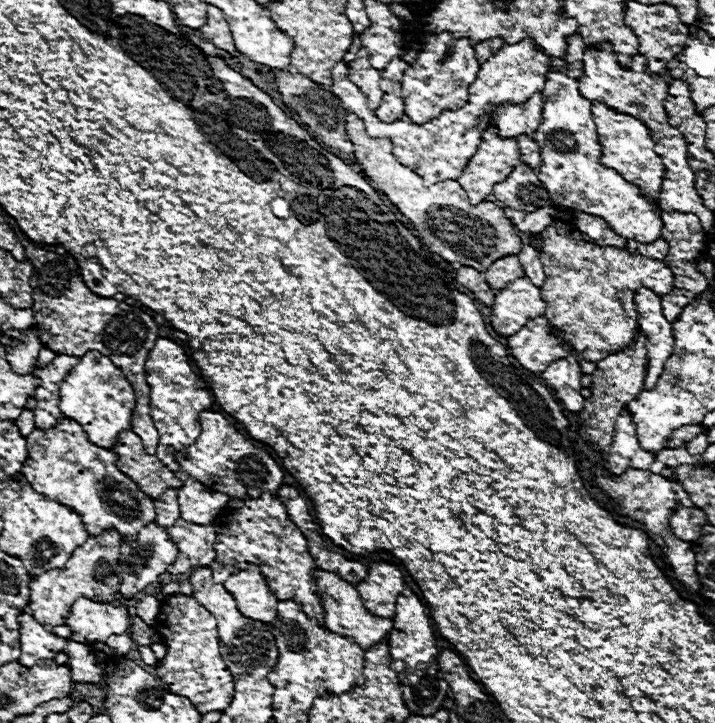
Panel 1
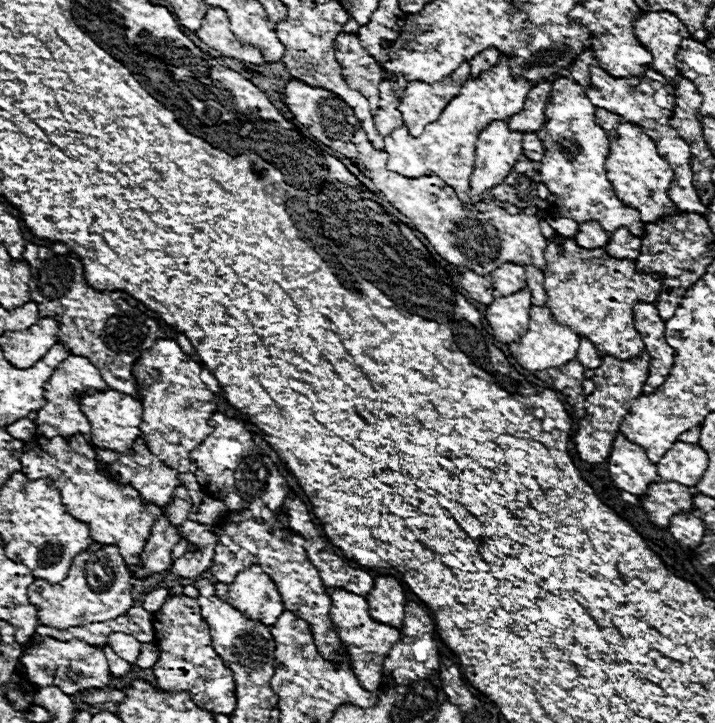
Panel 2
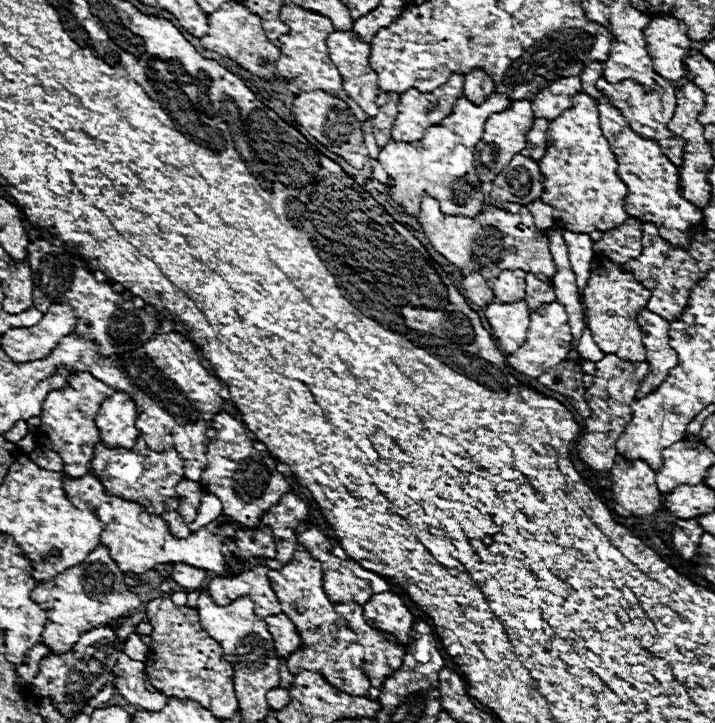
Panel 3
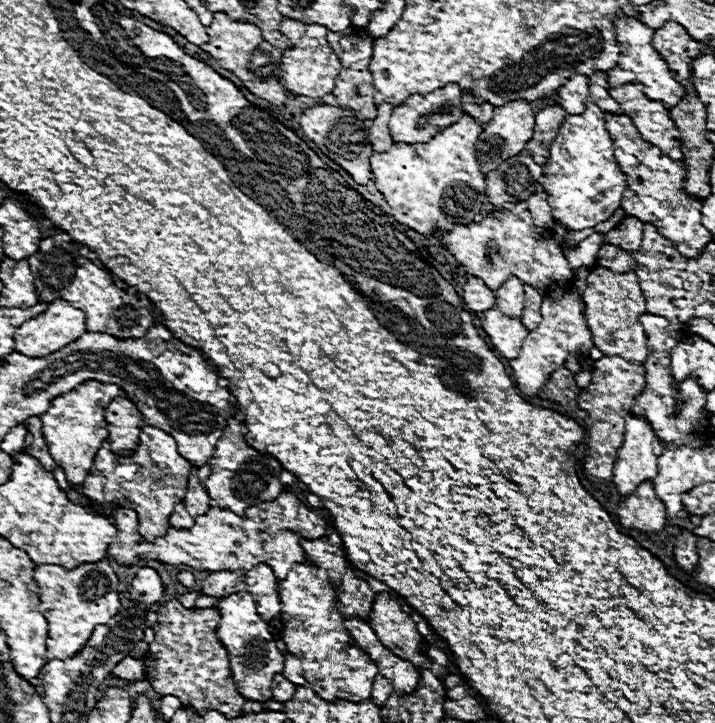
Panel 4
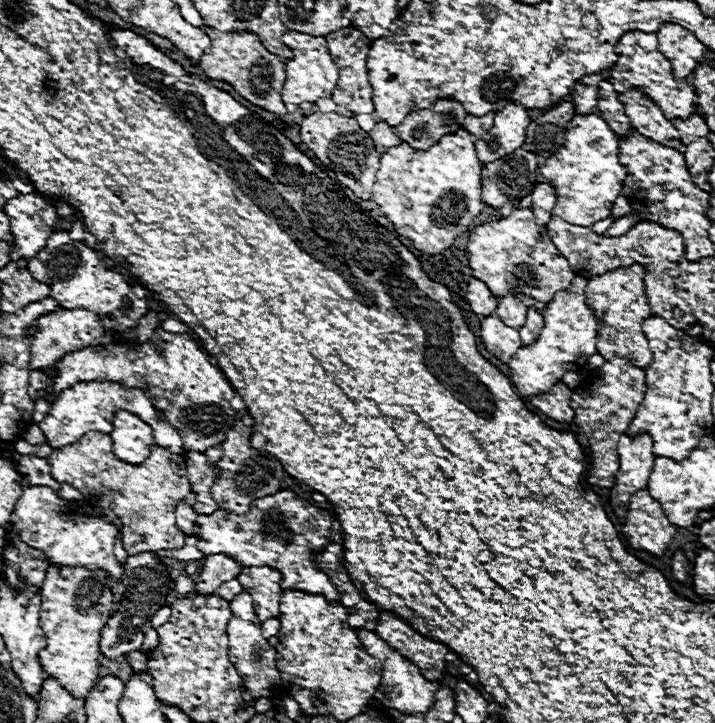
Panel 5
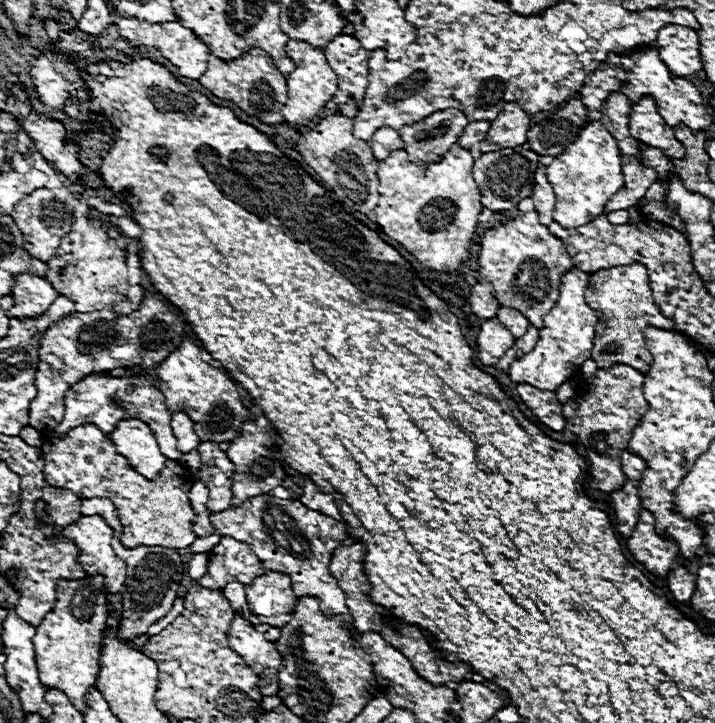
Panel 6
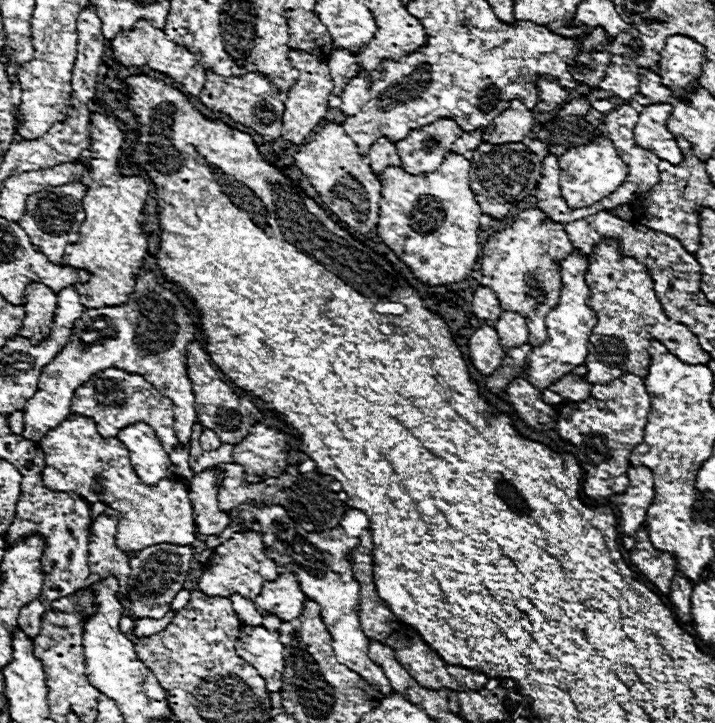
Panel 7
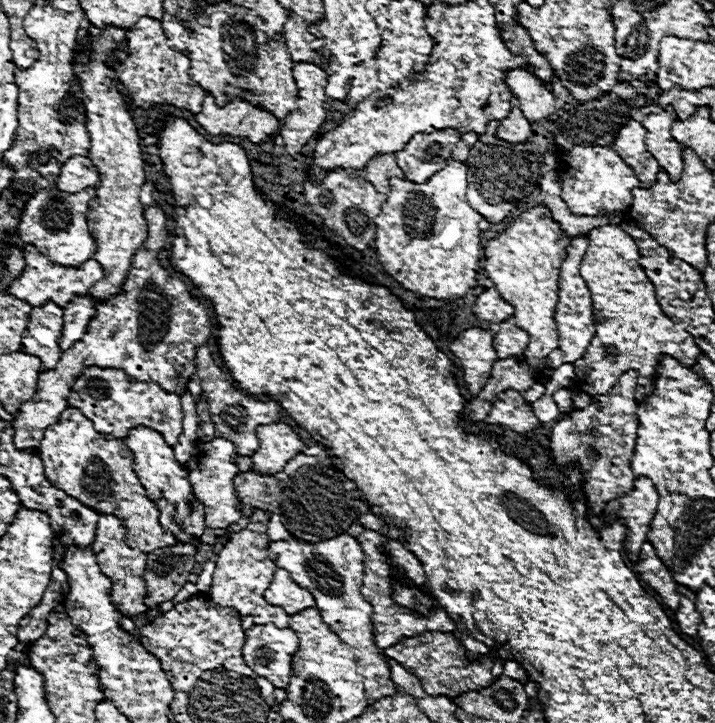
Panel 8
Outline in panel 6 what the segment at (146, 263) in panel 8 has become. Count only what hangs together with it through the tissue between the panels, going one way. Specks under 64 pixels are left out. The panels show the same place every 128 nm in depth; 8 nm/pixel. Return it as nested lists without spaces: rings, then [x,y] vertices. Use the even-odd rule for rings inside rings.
[[[144,294],[144,302],[140,308],[128,316],[116,316],[108,310],[88,312],[88,314],[68,314],[66,318],[54,322],[42,336],[40,342],[40,362],[34,374],[36,398],[30,406],[30,426],[40,434],[48,436],[56,422],[64,416],[64,392],[78,380],[86,378],[96,370],[114,370],[116,366],[144,366],[152,368],[160,364],[186,336],[186,322],[172,314],[170,308],[154,298],[152,294]],[[174,414],[174,418],[172,418],[172,430],[174,430],[174,434],[176,434],[178,442],[180,442],[180,450],[184,454],[194,450],[200,444],[200,440],[196,438],[196,434],[192,430],[192,420],[188,420],[186,414]],[[56,420],[56,422],[46,422]]]

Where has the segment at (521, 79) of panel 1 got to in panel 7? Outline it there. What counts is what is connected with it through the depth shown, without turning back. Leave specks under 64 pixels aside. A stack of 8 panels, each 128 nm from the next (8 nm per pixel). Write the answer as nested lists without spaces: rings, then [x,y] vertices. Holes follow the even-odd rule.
[[[450,152],[436,172],[424,172],[420,176],[414,176],[408,174],[402,166],[388,166],[378,174],[382,186],[378,236],[406,266],[412,268],[414,276],[424,284],[442,286],[442,284],[460,282],[470,274],[472,266],[480,256],[478,218],[482,216],[482,210],[470,188],[468,170],[470,170],[470,160],[466,160],[456,152]]]

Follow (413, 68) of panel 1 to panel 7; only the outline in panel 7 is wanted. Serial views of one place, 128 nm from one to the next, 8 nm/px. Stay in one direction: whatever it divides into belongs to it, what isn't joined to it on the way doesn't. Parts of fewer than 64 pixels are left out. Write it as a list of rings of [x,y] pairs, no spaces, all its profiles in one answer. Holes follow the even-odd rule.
[[[440,118],[420,130],[412,130],[408,138],[400,140],[396,148],[400,150],[402,166],[410,174],[422,174],[438,170],[450,146],[462,136],[464,130],[452,118]]]

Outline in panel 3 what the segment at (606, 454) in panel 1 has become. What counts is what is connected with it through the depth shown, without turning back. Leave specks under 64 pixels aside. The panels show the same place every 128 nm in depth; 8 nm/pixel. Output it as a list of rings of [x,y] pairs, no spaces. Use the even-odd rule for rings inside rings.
[[[618,454],[610,468],[614,500],[634,516],[654,514],[662,502],[654,476],[656,472],[644,460],[626,460]]]

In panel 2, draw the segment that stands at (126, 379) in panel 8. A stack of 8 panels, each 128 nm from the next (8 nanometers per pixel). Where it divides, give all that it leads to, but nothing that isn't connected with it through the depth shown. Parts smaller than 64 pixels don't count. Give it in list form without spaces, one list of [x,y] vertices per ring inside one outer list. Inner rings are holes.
[[[68,356],[64,362],[60,362],[60,366],[54,370],[52,378],[48,378],[48,382],[44,384],[44,398],[46,404],[38,410],[38,418],[34,420],[36,432],[44,438],[54,438],[56,434],[74,434],[76,430],[80,430],[84,434],[84,438],[88,438],[90,442],[90,434],[88,434],[88,420],[84,418],[84,412],[80,410],[80,404],[76,402],[76,394],[84,394],[84,390],[104,390],[104,380],[100,378],[98,370],[84,360],[82,356]]]

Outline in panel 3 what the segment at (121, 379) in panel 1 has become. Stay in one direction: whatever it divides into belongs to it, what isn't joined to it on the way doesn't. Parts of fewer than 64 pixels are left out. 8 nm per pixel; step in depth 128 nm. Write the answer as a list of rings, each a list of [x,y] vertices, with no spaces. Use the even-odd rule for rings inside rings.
[[[124,392],[112,394],[100,404],[96,414],[96,426],[100,426],[100,438],[112,448],[132,448],[138,440],[136,418],[140,416],[132,396]]]

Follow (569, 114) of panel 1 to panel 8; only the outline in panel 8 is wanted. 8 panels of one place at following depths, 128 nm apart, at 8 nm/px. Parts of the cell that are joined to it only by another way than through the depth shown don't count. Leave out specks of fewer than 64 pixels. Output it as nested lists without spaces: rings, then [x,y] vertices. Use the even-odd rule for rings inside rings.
[[[574,146],[562,156],[562,200],[568,204],[572,214],[594,216],[598,212],[628,212],[632,206],[632,188],[640,186],[634,170],[608,146]]]

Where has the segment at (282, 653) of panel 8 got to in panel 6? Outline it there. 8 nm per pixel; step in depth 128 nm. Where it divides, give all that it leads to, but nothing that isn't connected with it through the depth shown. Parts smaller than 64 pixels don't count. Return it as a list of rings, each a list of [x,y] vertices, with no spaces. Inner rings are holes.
[[[236,612],[232,626],[228,630],[228,642],[236,654],[252,668],[252,672],[260,678],[260,694],[274,696],[278,692],[278,676],[276,670],[280,666],[280,652],[274,642],[264,640],[264,634],[256,632],[256,628]]]

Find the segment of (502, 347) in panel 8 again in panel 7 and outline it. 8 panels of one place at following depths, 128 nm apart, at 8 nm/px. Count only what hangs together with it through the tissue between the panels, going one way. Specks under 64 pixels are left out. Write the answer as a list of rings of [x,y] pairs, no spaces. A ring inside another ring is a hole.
[[[504,312],[504,314],[500,314],[500,318],[496,322],[496,330],[500,334],[500,344],[506,350],[528,342],[526,320],[520,314],[516,314],[516,312]]]

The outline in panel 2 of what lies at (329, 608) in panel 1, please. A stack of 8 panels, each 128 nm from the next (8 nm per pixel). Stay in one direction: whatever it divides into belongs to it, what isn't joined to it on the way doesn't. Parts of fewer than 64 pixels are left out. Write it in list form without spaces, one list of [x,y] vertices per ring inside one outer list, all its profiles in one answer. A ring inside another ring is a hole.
[[[332,590],[332,610],[330,618],[336,626],[338,636],[346,642],[350,654],[352,654],[352,668],[354,674],[360,678],[360,684],[366,690],[376,690],[380,686],[380,670],[382,670],[382,660],[384,656],[392,650],[392,646],[400,640],[400,630],[394,626],[386,626],[382,622],[376,622],[368,616],[368,602],[362,596],[356,596],[346,590]]]

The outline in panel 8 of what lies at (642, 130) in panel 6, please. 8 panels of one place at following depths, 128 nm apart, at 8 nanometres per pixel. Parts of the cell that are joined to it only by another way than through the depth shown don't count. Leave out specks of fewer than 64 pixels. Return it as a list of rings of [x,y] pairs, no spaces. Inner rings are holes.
[[[666,106],[660,112],[652,112],[644,118],[642,126],[646,128],[646,150],[660,162],[660,166],[670,174],[670,180],[678,180],[682,174],[682,146],[672,138],[670,128],[676,120],[672,106]]]

